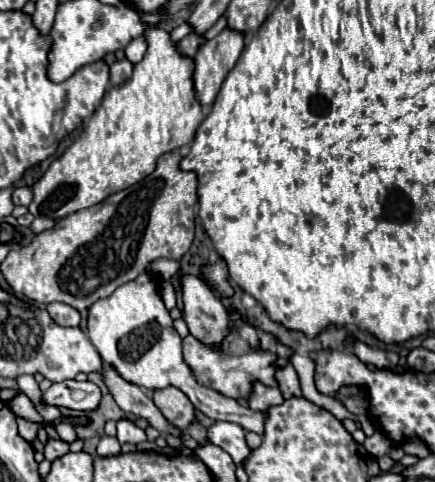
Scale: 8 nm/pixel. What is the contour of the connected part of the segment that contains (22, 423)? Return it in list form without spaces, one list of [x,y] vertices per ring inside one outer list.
[[[17,419],[17,423],[19,423],[19,435],[21,435],[21,437],[25,437],[27,441],[33,441],[33,439],[35,439],[35,435],[37,435],[39,425],[29,423],[29,421],[25,421],[25,419]]]

